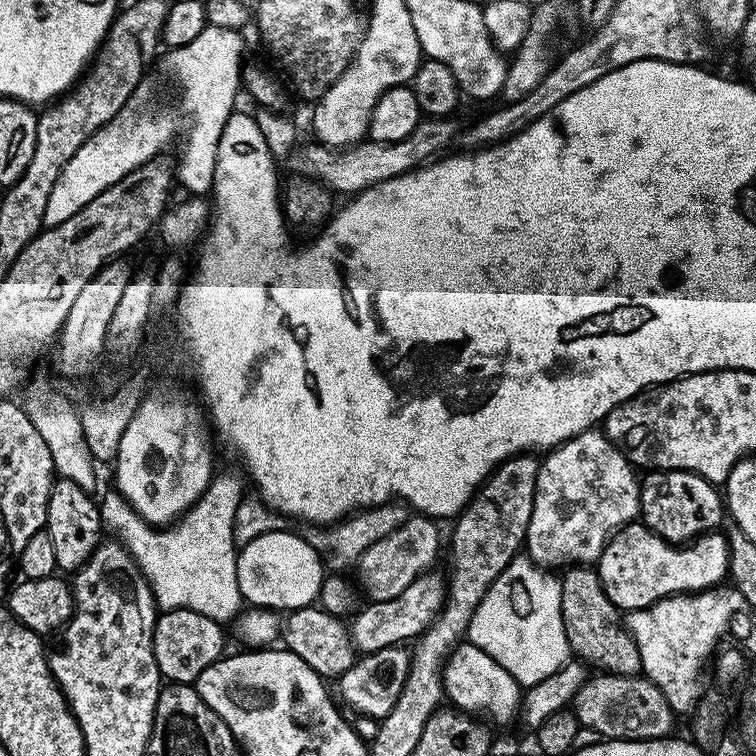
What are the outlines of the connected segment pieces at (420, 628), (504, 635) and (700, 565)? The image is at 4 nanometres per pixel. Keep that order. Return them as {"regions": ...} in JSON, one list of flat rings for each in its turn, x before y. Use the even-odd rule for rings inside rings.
{"regions":[[[429,570,414,578,414,582,410,582,410,586,406,586,406,590,402,590,398,598,365,603,356,615,351,617,352,647,357,653,367,654,383,648,395,648,408,642,404,640,415,641,431,626,444,608,444,599,448,597,445,573,436,571]],[[527,554,515,556,506,566,506,570,502,570,500,577,490,585,482,602,476,607,472,624,474,632,476,628,475,644,486,650,486,654,490,654,490,658,494,658,494,662,498,662,498,666,502,666,502,670,510,673,521,686,531,686,542,682,542,678,550,678,550,674,557,672,570,659,566,630,562,626,559,579,551,571,534,563]],[[642,522,625,524,602,550,598,571,610,602,625,613,633,612,667,596,723,585,728,576,728,537,720,530,706,532,681,546,663,540]]]}

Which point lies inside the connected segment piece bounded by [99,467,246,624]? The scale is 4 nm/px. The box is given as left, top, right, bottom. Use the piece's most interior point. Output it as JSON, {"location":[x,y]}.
{"location":[191,564]}

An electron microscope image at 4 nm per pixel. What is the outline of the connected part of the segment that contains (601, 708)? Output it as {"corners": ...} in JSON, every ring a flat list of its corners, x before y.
{"corners":[[606,672,589,675,570,707,576,713,581,729,593,728,597,737,605,740,662,740,673,735,672,727,678,720,670,702,666,702,666,694,643,674,618,676]]}

